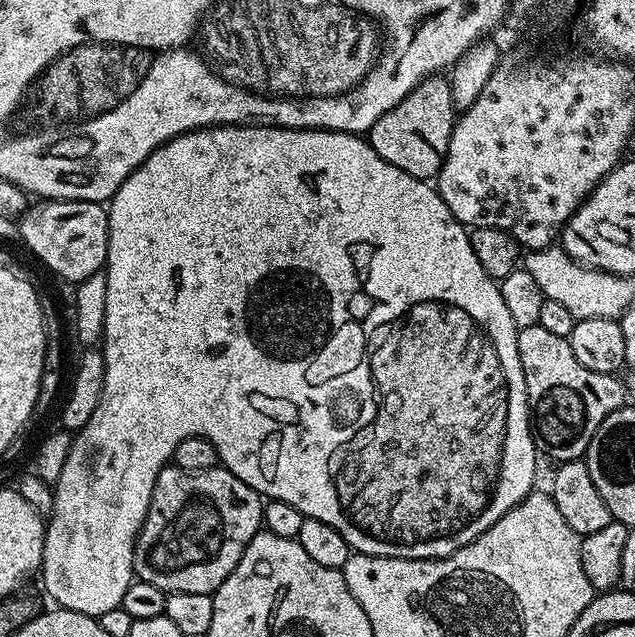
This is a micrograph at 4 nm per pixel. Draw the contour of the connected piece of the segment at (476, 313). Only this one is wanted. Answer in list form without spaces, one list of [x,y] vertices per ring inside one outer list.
[[[220,124],[209,128],[196,128],[193,132],[183,132],[172,140],[166,140],[162,146],[155,148],[121,182],[121,186],[109,201],[107,208],[109,222],[109,250],[105,265],[105,326],[101,351],[105,358],[105,390],[101,394],[101,402],[97,402],[97,410],[93,410],[93,418],[85,422],[85,426],[74,433],[69,450],[69,458],[65,458],[65,466],[61,469],[61,478],[53,485],[55,497],[53,510],[46,517],[43,529],[43,588],[55,599],[60,608],[77,610],[86,616],[98,618],[101,614],[122,605],[125,590],[133,583],[135,567],[133,566],[133,550],[135,540],[139,536],[141,526],[145,522],[145,514],[149,510],[149,502],[153,494],[153,486],[157,482],[157,474],[162,468],[168,467],[174,457],[177,445],[185,438],[207,436],[209,442],[219,455],[219,464],[229,469],[241,482],[245,482],[255,492],[264,498],[289,502],[289,506],[297,506],[301,514],[308,520],[326,522],[333,526],[345,538],[345,542],[355,552],[364,552],[370,556],[388,556],[389,558],[413,558],[414,560],[436,560],[453,555],[457,550],[469,546],[489,526],[493,526],[509,510],[513,510],[536,487],[535,484],[535,452],[537,441],[531,422],[531,409],[527,406],[527,391],[525,390],[525,374],[521,370],[521,358],[517,354],[517,327],[510,317],[508,307],[501,296],[499,284],[477,262],[477,254],[473,254],[473,246],[468,229],[455,219],[455,215],[445,206],[438,191],[428,181],[413,178],[413,174],[405,174],[405,170],[397,170],[385,158],[373,150],[370,139],[353,132],[327,132],[323,128],[268,128],[258,124]]]

